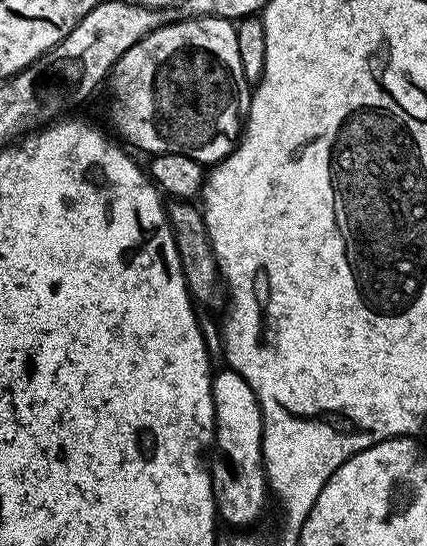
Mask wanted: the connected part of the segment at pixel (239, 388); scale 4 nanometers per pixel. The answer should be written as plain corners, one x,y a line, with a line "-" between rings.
230,370
216,371
211,378
211,389
213,390
213,406
215,407
215,442
213,445
213,455
209,460
211,469
211,489
213,490
213,498
215,499
215,511
218,519
223,520
227,524
236,524
236,529
247,530
250,524
255,524
263,516
263,511
267,508
267,496
269,500
269,489
267,487
267,474
263,471
263,415
259,409
259,399
253,394
253,390
249,386
249,382
245,382
245,378
241,378
241,374

